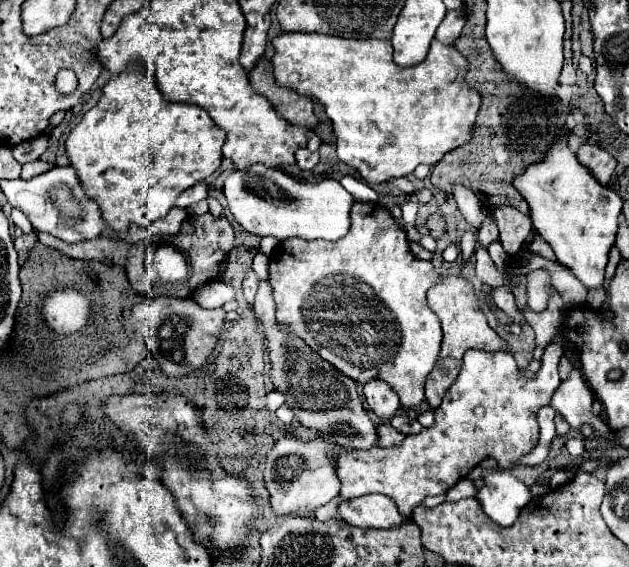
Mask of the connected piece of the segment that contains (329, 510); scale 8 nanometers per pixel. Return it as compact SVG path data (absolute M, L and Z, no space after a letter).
M547 345L541 358L541 369L535 377L523 377L511 353L481 353L467 351L463 367L455 379L455 385L443 397L443 403L435 411L435 423L429 429L421 429L417 435L407 435L399 447L373 447L367 451L343 449L335 441L321 435L319 429L305 425L287 425L285 433L301 441L325 441L331 445L329 459L335 461L335 473L341 481L341 491L325 507L317 509L319 521L339 519L337 505L361 495L381 493L394 499L399 512L407 518L425 497L447 493L457 481L469 475L485 457L495 457L499 467L515 467L517 459L529 453L539 441L537 411L551 403L557 385L561 383L557 373L561 345Z

